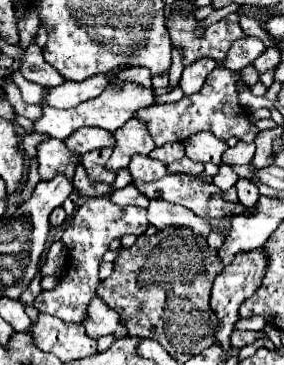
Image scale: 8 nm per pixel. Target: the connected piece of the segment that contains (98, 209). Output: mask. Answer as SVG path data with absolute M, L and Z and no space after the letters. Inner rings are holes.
M89 197L85 199L73 219L69 221L61 241L67 247L69 263L65 265L65 277L57 283L53 291L41 291L35 299L35 309L39 313L49 313L59 317L67 323L85 323L87 321L87 307L91 299L97 297L99 279L99 265L103 261L103 253L109 249L109 243L115 237L123 237L127 233L141 235L149 227L147 211L143 207L115 207L109 197ZM109 223L109 227L107 227Z

